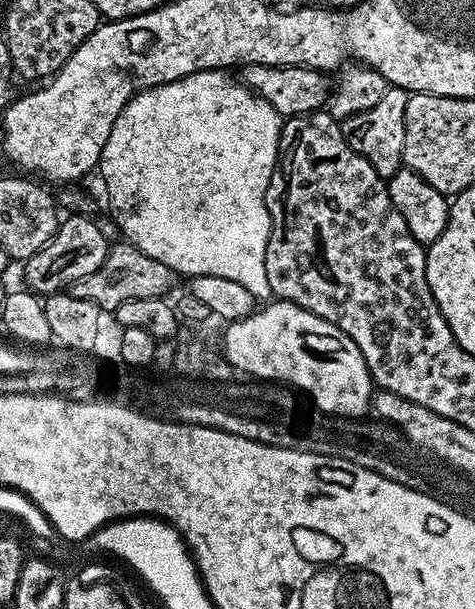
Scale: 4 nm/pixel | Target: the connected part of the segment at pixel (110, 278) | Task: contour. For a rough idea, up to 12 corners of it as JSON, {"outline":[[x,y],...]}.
{"outline":[[129,241],[69,294],[113,313],[171,294],[175,272]]}

